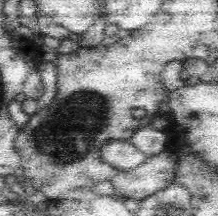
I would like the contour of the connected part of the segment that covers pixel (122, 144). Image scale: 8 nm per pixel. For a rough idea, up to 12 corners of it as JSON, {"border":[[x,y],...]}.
{"border":[[113,139],[100,157],[118,169],[142,165],[147,155],[131,141]]}

